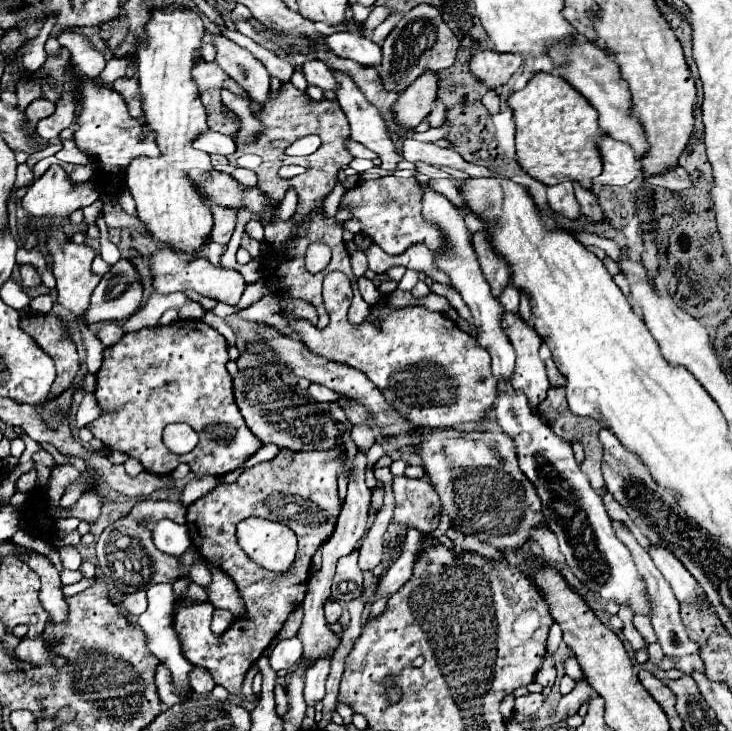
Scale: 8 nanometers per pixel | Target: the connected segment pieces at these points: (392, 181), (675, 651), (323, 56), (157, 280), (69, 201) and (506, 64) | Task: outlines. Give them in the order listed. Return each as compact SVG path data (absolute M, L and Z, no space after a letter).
M386 176L362 180L354 188L346 190L340 208L346 208L352 218L362 224L362 232L388 254L402 254L414 242L424 242L430 250L440 244L440 232L436 232L432 224L424 224L424 218L420 216L420 190L412 178Z
M614 522L614 528L616 528L616 536L620 536L620 540L624 540L624 544L628 546L628 550L632 552L632 558L634 558L634 564L638 568L638 574L640 578L644 580L646 584L646 596L648 596L648 602L650 602L650 622L652 622L652 628L658 636L658 642L664 650L664 654L668 656L686 656L686 654L698 654L698 646L692 644L692 640L688 640L686 632L684 632L684 626L682 626L682 620L680 620L680 604L678 600L674 598L672 590L670 590L670 584L664 580L664 576L660 574L660 570L652 564L652 558L650 554L636 542L636 538L632 536L630 530L626 528L620 528L618 522Z
M318 44L318 48L308 54L308 58L318 58L318 60L324 60L332 70L336 72L348 72L348 76L356 82L356 86L364 92L366 100L370 100L370 104L376 104L376 108L380 110L388 130L400 130L400 124L396 126L394 122L394 114L392 114L392 108L398 100L398 92L388 92L384 86L382 86L382 78L378 74L376 68L372 66L360 66L358 62L354 60L348 60L348 58L340 58L340 56L334 56L330 50L324 48L324 44Z
M160 248L154 254L154 258L152 258L152 278L154 278L154 288L162 294L194 290L202 296L216 298L216 300L220 300L224 304L230 304L230 306L238 304L238 300L240 300L240 296L246 288L246 280L240 272L214 266L208 258L202 258L202 256L188 258L188 254L172 252L172 248Z
M54 164L44 176L28 186L22 208L30 216L70 216L78 208L86 208L100 198L94 182L74 184L62 166Z
M484 52L474 54L470 60L470 72L486 82L488 88L500 88L508 82L508 78L520 68L522 56L520 54L498 54L498 52Z

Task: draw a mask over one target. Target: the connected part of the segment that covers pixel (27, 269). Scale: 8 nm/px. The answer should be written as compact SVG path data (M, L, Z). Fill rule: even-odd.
M30 264L20 266L20 278L22 278L22 286L24 288L32 288L32 286L40 284L40 276L38 276L38 272Z

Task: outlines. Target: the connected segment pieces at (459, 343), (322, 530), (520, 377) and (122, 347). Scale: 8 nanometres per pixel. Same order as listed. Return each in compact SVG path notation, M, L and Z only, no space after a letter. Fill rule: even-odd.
M380 304L380 308L372 306L372 310L376 312L378 320L366 318L356 326L350 322L330 322L326 328L316 328L312 322L294 318L284 310L280 316L312 352L364 372L376 384L376 388L380 388L386 402L418 428L462 428L464 424L478 422L486 416L496 400L496 380L490 372L490 354L476 344L474 336L462 332L456 322L442 312L430 312L424 306L390 308L388 304Z
M340 444L330 450L280 450L276 458L246 468L236 482L222 482L212 492L188 506L186 526L194 548L208 564L218 566L232 578L244 600L246 612L232 622L228 632L214 636L210 630L214 606L210 602L194 604L188 598L176 598L172 628L178 634L184 658L194 666L206 668L214 676L216 684L224 686L230 694L240 694L248 668L282 630L288 614L300 606L300 600L304 600L306 586L302 586L302 582L308 582L310 578L312 556L334 532L342 510L342 500L336 488L336 468L342 468L344 458L346 456ZM250 516L282 522L296 532L296 560L284 574L274 574L260 568L238 546L236 524Z
M514 312L504 314L504 330L508 332L508 338L516 350L512 386L516 390L522 390L528 396L530 408L536 410L536 406L546 398L546 392L550 388L544 362L538 356L540 336Z
M176 320L170 326L154 326L124 334L118 344L104 350L102 366L96 372L96 400L102 408L102 416L90 422L88 430L106 446L106 450L118 450L140 460L144 470L152 474L170 474L180 462L188 462L198 476L222 476L240 468L262 444L252 436L236 406L232 378L226 370L226 348L224 336L202 320ZM170 422L186 422L198 432L200 442L192 452L178 456L162 444L162 430ZM220 430L226 430L226 434L222 438L214 436L214 432Z

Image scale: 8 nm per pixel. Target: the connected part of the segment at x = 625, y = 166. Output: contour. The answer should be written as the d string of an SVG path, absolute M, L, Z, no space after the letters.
M610 136L600 142L600 154L604 170L600 176L592 180L594 186L628 186L636 176L640 176L640 166L634 156L634 150L618 140L612 140Z

